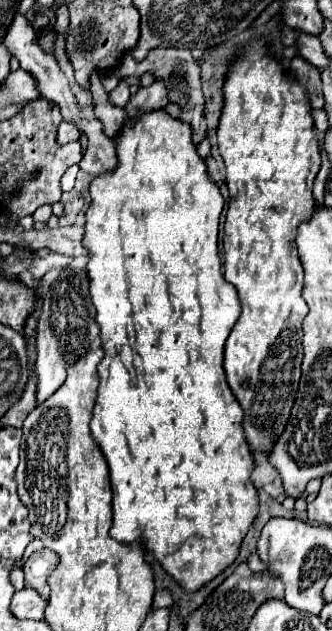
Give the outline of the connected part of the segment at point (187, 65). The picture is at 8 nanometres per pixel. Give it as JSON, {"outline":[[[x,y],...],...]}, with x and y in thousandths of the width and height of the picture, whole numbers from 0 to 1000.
{"outline":[[[473,74],[467,81],[455,81],[443,87],[443,94],[431,100],[407,100],[407,94],[395,94],[395,87],[377,87],[364,103],[346,109],[346,119],[358,125],[370,122],[425,122],[437,116],[455,116],[467,128],[491,128],[503,144],[509,144],[509,160],[515,163],[533,163],[539,173],[545,173],[545,182],[539,182],[539,192],[563,195],[581,208],[581,227],[599,230],[605,220],[617,217],[617,189],[611,189],[611,147],[605,147],[605,128],[599,128],[599,106],[593,100],[581,97],[575,90],[575,81],[569,78],[491,78],[491,74]]]}

